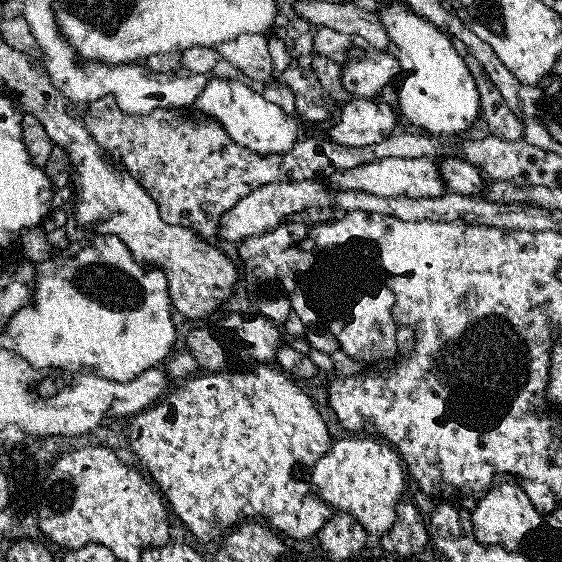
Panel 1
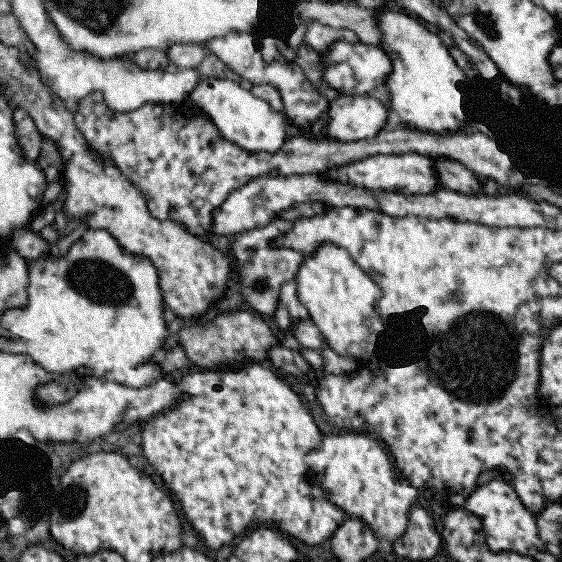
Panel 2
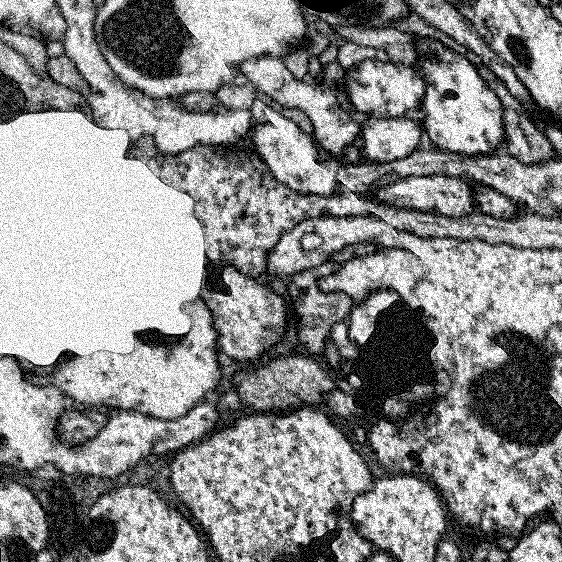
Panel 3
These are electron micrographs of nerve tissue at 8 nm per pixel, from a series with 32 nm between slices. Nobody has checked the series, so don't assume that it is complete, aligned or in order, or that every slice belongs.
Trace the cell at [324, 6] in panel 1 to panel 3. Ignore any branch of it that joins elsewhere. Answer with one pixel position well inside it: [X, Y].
[400, 47]

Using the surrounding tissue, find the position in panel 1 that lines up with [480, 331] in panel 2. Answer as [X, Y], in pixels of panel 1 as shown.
[492, 335]

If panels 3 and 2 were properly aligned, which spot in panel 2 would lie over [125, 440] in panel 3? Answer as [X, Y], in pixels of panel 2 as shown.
[98, 407]

